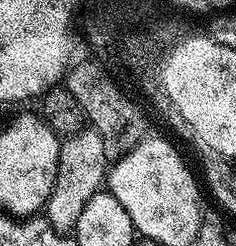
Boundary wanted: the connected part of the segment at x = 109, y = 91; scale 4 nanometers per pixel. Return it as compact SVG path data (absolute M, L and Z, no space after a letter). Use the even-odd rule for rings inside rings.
M84 60L81 64L73 63L67 69L66 87L70 94L74 94L78 106L84 112L85 121L102 138L104 153L108 155L109 161L115 162L146 135L146 116L132 108L133 97L124 93L112 81L113 73L103 63L92 60Z

